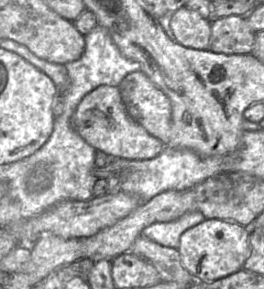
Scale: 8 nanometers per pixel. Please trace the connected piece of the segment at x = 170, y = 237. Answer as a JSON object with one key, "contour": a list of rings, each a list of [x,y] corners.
{"contour":[[[190,211],[170,222],[153,223],[143,230],[142,235],[161,246],[177,249],[181,235],[204,220],[201,212]]]}

